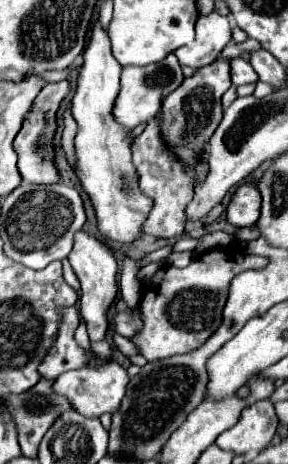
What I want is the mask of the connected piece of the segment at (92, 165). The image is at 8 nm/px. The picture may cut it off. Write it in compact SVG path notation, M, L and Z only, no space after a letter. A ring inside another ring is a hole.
M96 23L90 43L84 49L84 65L80 67L78 89L72 99L72 117L78 125L74 137L76 149L76 177L90 197L90 203L96 213L98 231L108 241L122 245L134 243L142 237L142 225L152 209L150 197L146 197L138 185L138 173L132 163L132 131L118 125L112 109L114 99L120 93L120 63L110 53L110 39Z

